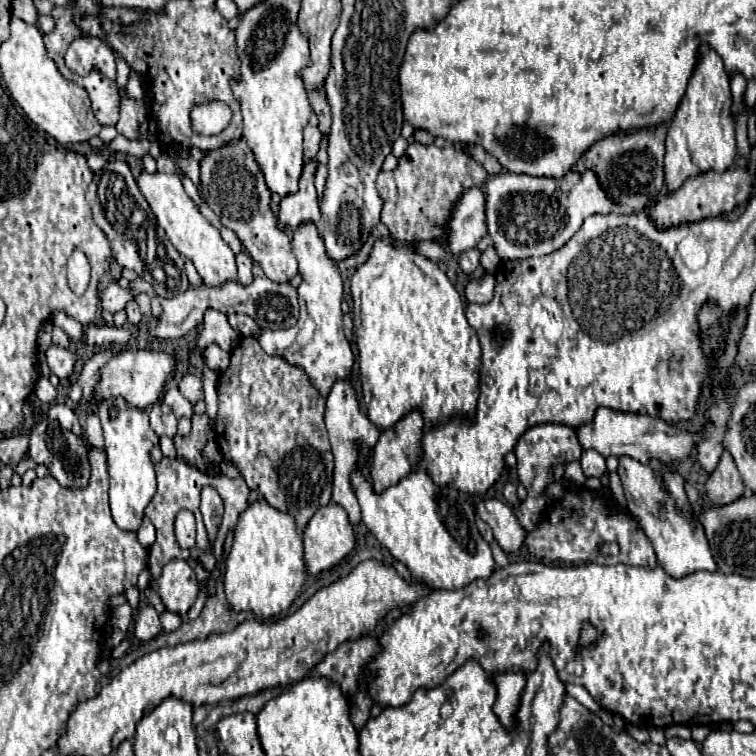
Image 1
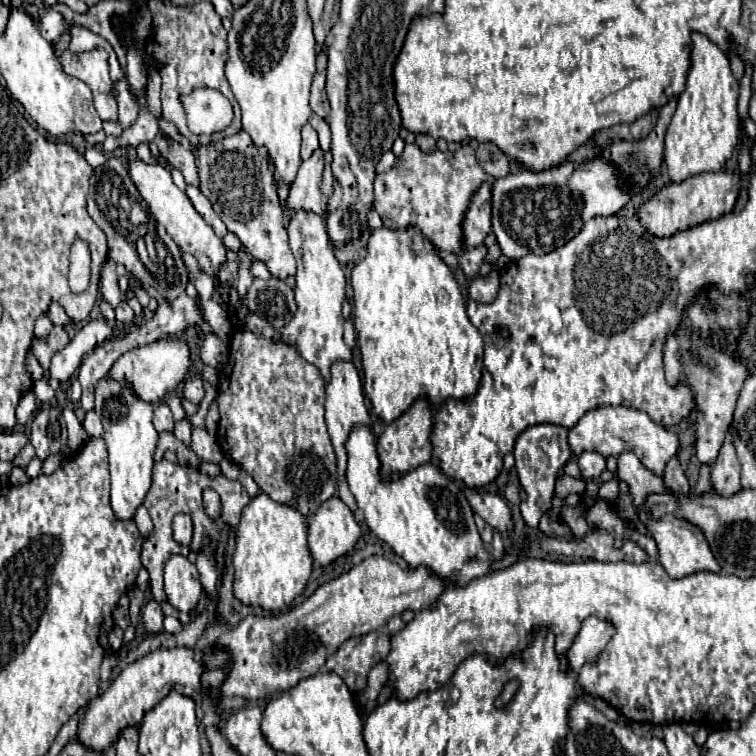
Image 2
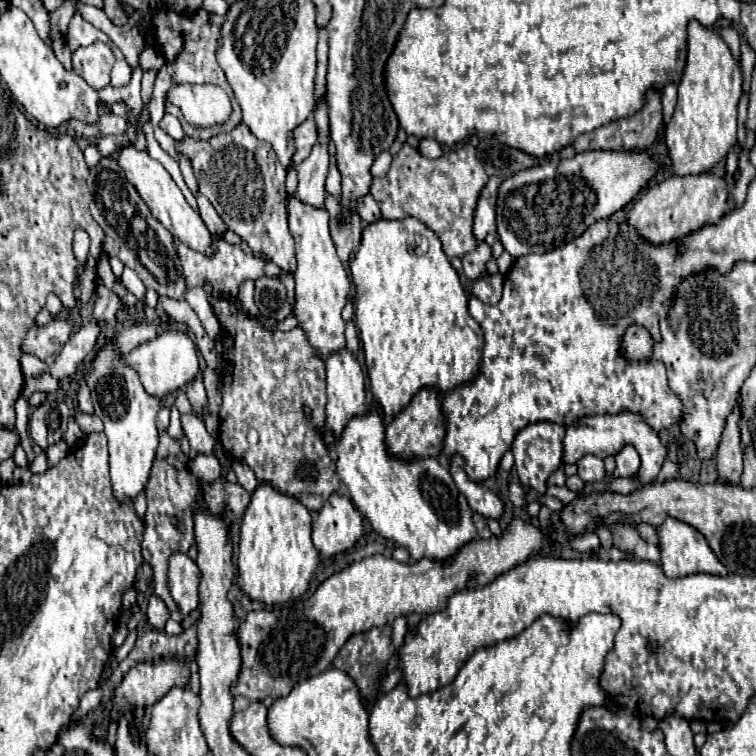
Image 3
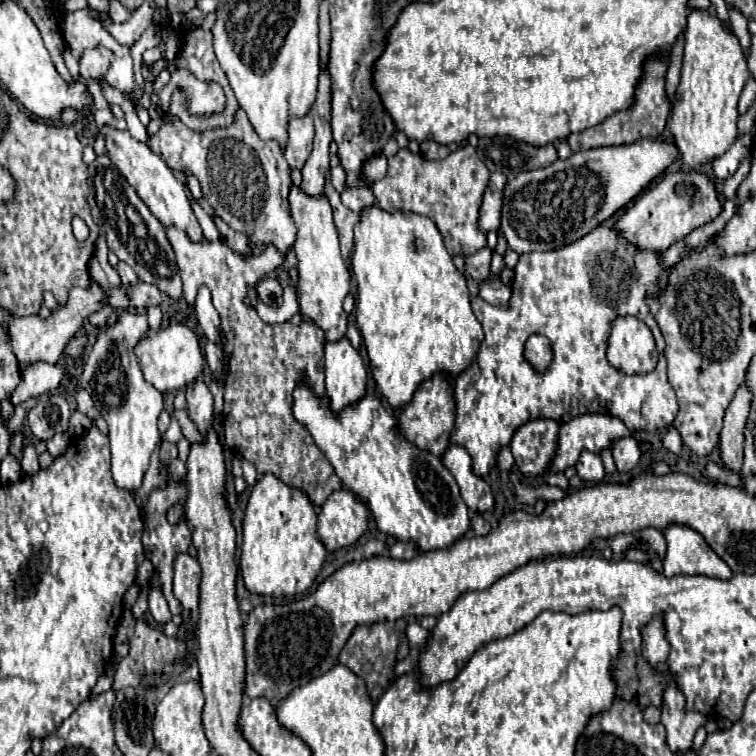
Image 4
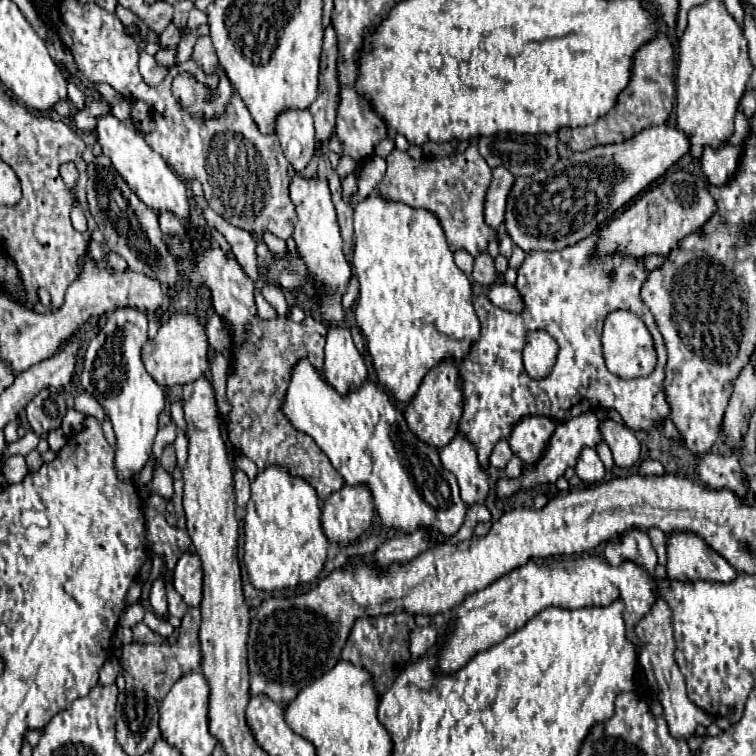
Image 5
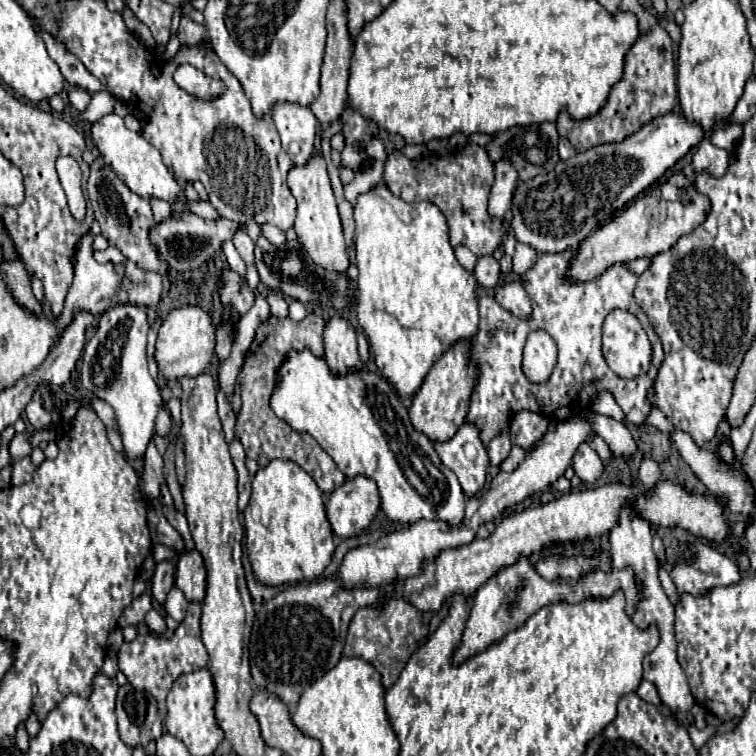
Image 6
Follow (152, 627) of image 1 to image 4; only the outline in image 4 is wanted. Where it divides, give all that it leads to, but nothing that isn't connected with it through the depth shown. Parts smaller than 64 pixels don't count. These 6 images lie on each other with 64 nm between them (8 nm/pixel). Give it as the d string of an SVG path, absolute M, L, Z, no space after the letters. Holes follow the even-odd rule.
M152 588L150 590L150 594L148 594L148 612L154 618L154 622L160 624L160 626L166 624L172 618L172 614L168 610L168 604L166 604L160 588Z

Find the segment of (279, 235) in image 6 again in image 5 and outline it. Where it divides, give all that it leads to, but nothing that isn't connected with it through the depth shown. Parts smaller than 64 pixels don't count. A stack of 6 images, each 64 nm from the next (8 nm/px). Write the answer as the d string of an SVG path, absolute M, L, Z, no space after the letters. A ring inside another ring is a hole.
M265 232L263 234L263 240L267 244L268 248L270 248L272 256L280 258L280 256L286 254L286 242L284 242L284 240L276 240L276 236L272 236L270 232Z

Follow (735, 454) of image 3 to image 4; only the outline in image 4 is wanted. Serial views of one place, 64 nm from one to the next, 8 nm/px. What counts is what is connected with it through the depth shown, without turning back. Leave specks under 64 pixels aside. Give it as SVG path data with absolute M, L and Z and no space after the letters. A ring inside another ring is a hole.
M744 384L738 388L730 408L726 410L724 416L724 428L720 434L720 458L722 464L740 474L742 468L742 450L744 450L744 424L748 418L748 408L750 408L752 396L748 396L748 390Z

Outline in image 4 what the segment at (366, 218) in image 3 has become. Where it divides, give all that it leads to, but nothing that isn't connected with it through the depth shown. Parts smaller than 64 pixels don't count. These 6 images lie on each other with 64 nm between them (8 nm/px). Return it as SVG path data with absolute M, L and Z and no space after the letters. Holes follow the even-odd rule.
M364 186L364 188L346 188L342 192L342 202L352 212L362 214L366 207L376 204L376 198L374 198L374 194L372 194L372 190L368 186Z

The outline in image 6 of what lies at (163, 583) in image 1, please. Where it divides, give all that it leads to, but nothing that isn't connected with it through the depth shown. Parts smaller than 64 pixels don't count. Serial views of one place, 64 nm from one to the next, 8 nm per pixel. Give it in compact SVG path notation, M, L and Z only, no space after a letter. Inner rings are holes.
M184 552L176 562L176 588L180 588L188 602L200 604L204 600L206 570L200 552Z

